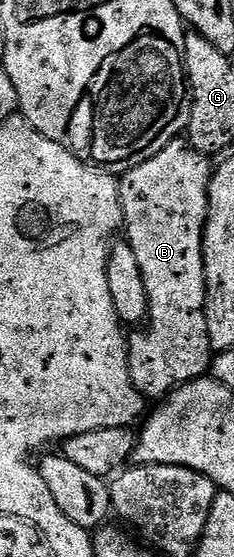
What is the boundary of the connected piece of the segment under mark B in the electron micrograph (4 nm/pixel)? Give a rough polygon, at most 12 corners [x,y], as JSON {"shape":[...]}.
{"shape":[[176,138],[119,180],[144,398],[208,375],[213,164]]}

